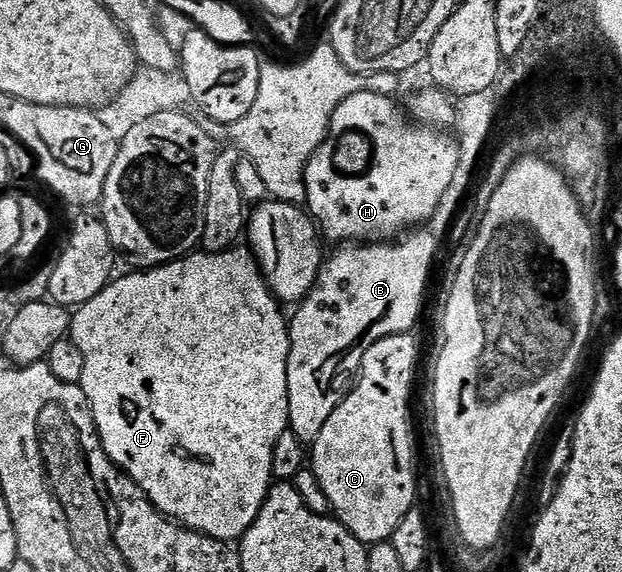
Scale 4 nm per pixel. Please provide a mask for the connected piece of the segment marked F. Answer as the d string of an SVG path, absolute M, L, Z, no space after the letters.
M237 246L228 248L224 252L205 252L197 250L190 252L188 255L178 258L169 264L163 264L157 268L146 268L143 270L132 270L129 276L117 275L112 283L105 286L102 294L98 294L94 298L90 298L90 302L86 302L82 307L75 309L70 316L70 338L78 346L78 350L82 350L82 358L86 358L86 366L82 370L82 378L80 379L80 389L86 394L86 398L92 407L92 417L96 423L96 433L100 436L102 446L106 450L106 454L110 457L113 464L120 469L124 475L131 478L137 486L146 494L146 498L153 504L158 511L163 512L169 520L176 521L177 524L191 528L194 532L200 532L203 536L209 536L215 540L225 542L239 541L241 536L246 534L246 530L250 530L250 526L254 522L254 518L258 518L258 510L262 510L262 502L266 502L266 494L272 487L274 481L272 479L272 459L274 458L274 442L278 442L278 438L282 438L282 434L289 431L288 427L288 359L290 358L290 334L288 333L289 321L286 319L286 312L282 307L281 301L276 299L276 295L268 288L264 275L260 272L260 263L256 261L255 256L247 247Z

